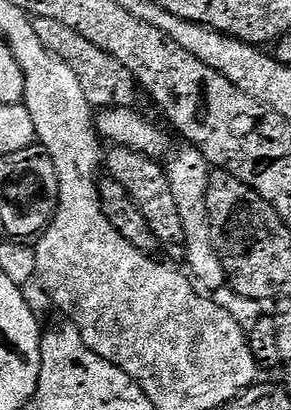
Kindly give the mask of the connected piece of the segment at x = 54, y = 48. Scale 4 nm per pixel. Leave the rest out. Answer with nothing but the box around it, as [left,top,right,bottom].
[32,16,138,109]

